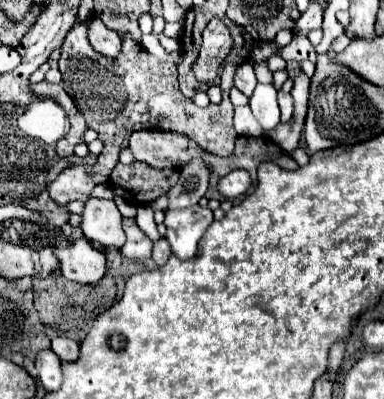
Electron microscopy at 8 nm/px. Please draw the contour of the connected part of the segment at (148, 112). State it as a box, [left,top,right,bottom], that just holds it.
[49,22,238,204]

